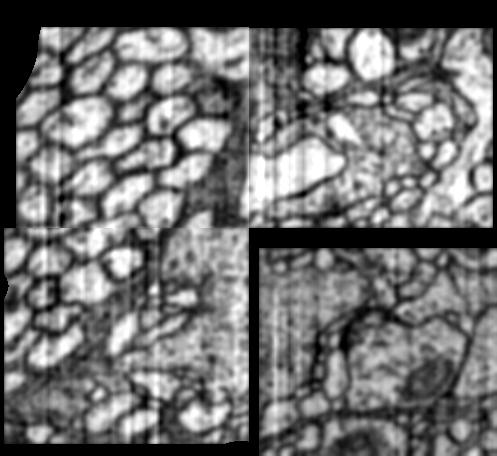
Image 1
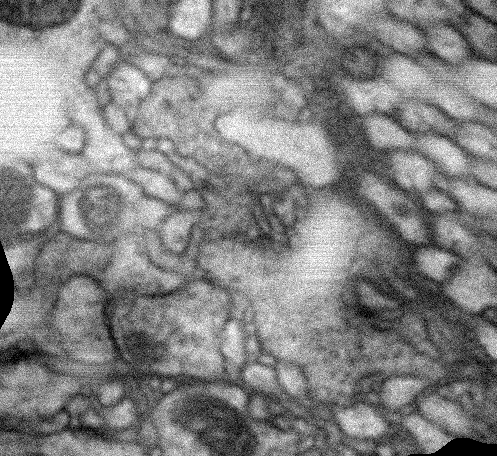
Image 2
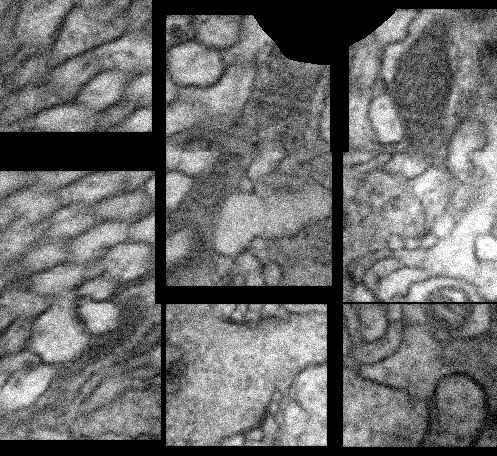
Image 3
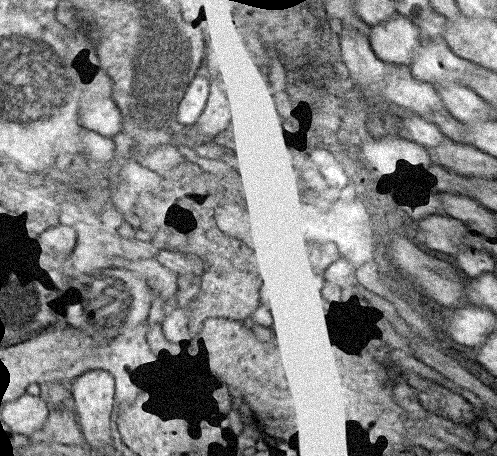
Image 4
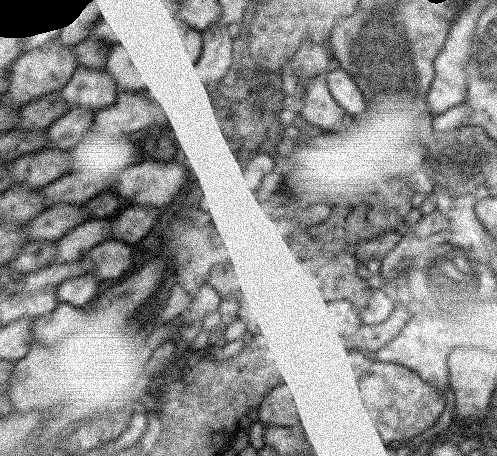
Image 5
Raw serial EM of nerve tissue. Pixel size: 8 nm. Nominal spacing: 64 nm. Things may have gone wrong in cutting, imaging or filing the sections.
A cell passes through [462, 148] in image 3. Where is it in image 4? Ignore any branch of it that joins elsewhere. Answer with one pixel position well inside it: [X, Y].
[98, 112]

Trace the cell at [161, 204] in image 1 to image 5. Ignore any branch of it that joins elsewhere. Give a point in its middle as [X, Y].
[113, 259]

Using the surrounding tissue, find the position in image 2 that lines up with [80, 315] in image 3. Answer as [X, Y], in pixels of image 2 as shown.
[451, 263]

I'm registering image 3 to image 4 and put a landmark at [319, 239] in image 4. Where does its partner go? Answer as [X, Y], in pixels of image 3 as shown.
[271, 235]

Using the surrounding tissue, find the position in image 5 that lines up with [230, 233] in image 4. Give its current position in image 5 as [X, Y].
[317, 220]

